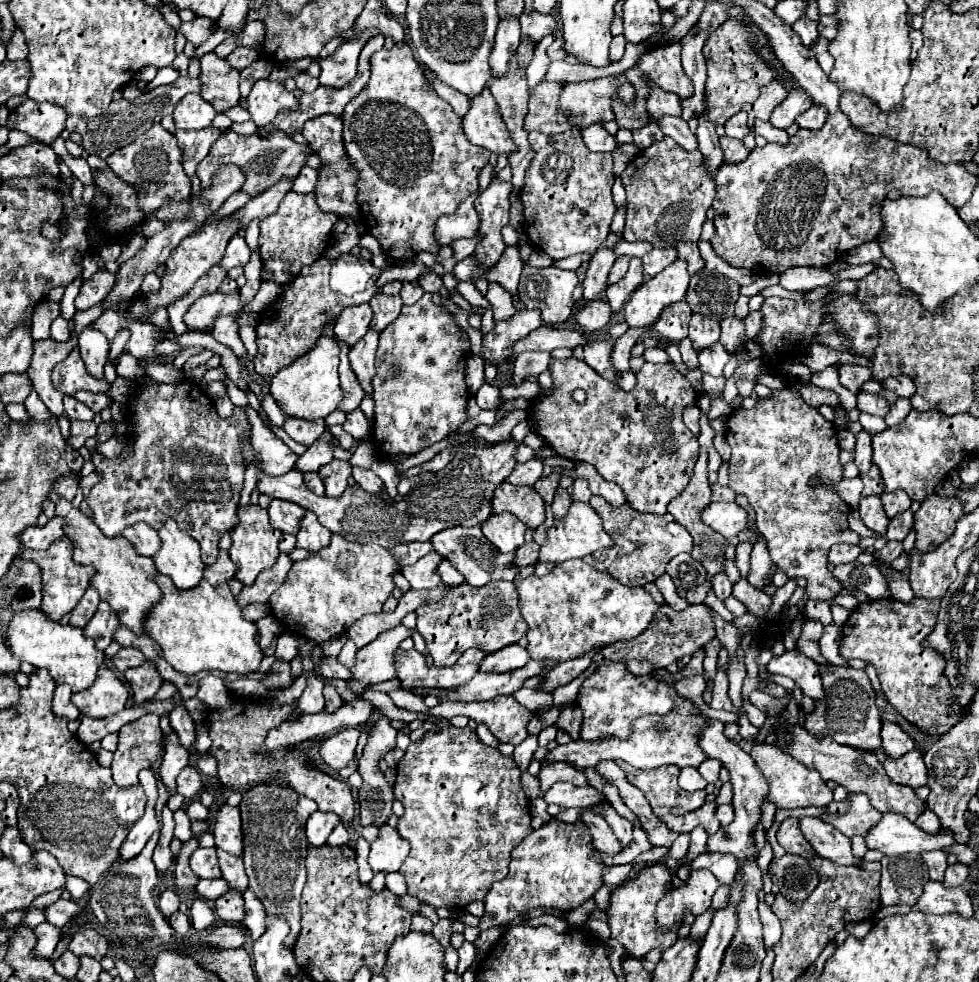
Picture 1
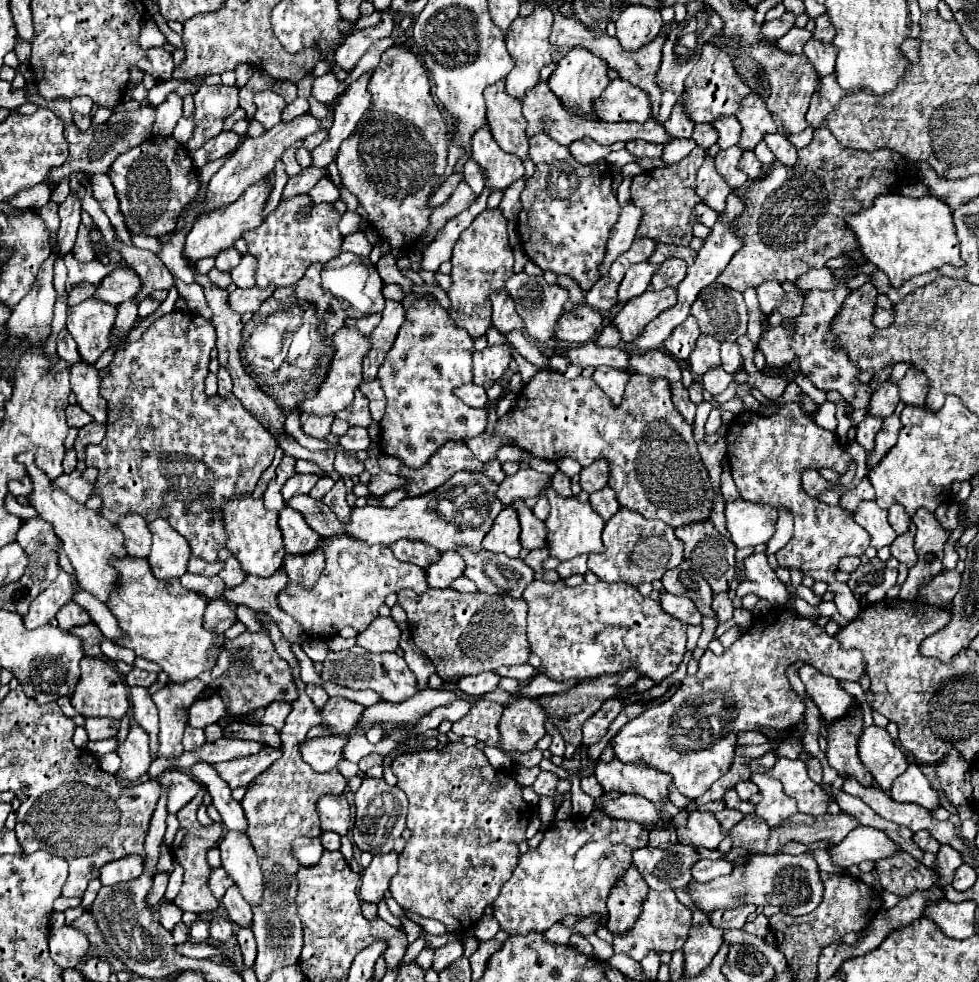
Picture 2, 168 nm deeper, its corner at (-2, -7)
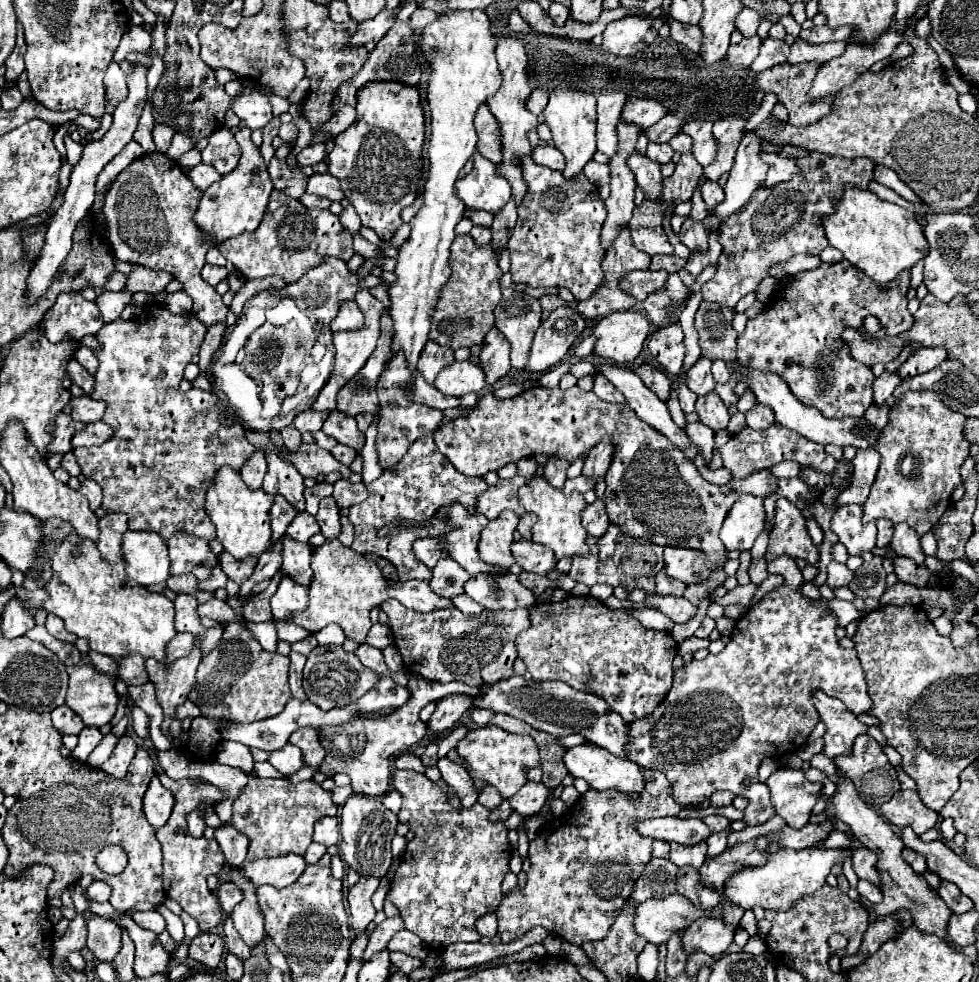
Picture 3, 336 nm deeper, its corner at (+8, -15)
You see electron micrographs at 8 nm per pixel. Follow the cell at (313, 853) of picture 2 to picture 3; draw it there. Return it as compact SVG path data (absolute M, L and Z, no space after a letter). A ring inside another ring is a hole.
M289 853L289 855L271 857L271 859L257 859L253 863L245 861L241 867L245 867L245 875L249 875L255 887L261 887L267 883L281 889L297 881L299 875L305 871L307 863L301 855Z

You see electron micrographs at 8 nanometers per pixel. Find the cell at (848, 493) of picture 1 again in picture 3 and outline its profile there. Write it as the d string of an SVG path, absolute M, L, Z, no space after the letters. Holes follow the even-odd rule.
M577 385L567 391L531 387L511 399L493 399L491 393L485 393L475 409L443 423L433 435L439 451L443 451L457 471L477 477L499 471L507 461L517 463L521 457L545 455L573 463L603 437L609 437L615 447L605 477L609 521L631 537L647 539L663 547L701 549L707 553L713 569L725 555L719 529L733 503L749 493L767 497L779 489L779 479L769 469L739 481L733 479L721 487L705 481L695 463L685 459L685 453L673 447L655 427L641 421L627 403L605 403L593 391L583 391Z

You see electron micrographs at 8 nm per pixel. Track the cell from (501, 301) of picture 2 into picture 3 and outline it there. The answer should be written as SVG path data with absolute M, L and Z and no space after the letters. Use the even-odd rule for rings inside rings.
M493 327L483 343L483 351L479 355L481 367L487 375L487 383L493 385L499 377L509 373L511 363L509 363L509 341L497 327Z

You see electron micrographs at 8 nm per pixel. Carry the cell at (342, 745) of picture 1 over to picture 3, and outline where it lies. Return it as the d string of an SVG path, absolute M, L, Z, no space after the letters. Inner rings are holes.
M287 743L281 751L271 751L269 753L269 763L281 773L281 775L293 775L299 769L305 767L303 763L303 753L299 751L297 745Z

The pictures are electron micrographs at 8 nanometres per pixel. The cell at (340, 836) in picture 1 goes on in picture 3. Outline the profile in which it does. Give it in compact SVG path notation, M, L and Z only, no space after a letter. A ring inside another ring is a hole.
M311 843L305 851L305 861L307 863L317 863L323 855L327 853L327 847L325 845L317 845L317 843Z

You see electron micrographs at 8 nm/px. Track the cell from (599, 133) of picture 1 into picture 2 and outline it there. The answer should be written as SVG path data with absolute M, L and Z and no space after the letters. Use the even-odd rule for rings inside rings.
M577 139L575 143L569 145L569 151L571 155L579 161L579 163L595 163L595 161L601 161L609 155L609 147L603 147L599 143L595 143L593 139Z

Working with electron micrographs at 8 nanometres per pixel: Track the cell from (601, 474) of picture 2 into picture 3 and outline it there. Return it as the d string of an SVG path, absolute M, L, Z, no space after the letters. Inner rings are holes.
M603 439L601 443L597 443L597 447L593 447L593 451L589 451L589 455L585 457L585 465L583 465L583 475L589 477L595 485L599 483L599 479L605 477L609 463L611 463L611 453L613 453L613 443L611 439Z

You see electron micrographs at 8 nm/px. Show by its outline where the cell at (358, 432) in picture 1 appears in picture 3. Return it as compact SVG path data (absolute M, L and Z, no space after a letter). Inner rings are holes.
M337 443L337 445L331 449L331 453L333 453L333 457L335 457L337 461L345 463L347 467L351 465L351 461L353 461L353 459L355 459L355 455L357 455L357 451L353 451L351 447L347 447L347 445L341 445L341 443Z

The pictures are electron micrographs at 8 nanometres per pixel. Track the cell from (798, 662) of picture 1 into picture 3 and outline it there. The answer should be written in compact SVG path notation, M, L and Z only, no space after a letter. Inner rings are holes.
M823 691L813 693L813 705L819 713L819 719L827 725L827 731L823 735L823 755L833 759L851 751L855 737L865 733L867 727L857 721L857 717L845 707L845 703L841 703L837 697L825 695Z

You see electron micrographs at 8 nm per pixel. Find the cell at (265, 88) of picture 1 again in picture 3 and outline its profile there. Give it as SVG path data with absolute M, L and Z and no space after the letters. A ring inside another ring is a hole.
M253 91L247 95L239 95L233 103L233 111L237 117L241 117L247 127L253 129L263 129L271 121L271 105L267 97L261 91Z

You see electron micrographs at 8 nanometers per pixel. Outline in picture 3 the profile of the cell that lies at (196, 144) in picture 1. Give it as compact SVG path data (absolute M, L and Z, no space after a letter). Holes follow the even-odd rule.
M221 127L209 137L209 145L201 151L201 157L203 157L205 165L211 165L217 169L217 173L227 175L229 171L233 171L237 167L241 149L239 149L233 133L227 127Z

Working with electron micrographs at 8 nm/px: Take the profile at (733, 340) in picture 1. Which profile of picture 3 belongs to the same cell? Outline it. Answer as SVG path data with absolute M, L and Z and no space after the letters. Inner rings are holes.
M719 359L713 361L713 377L717 383L725 383L729 379L729 375L731 375L731 369L727 367L725 361L719 361Z

